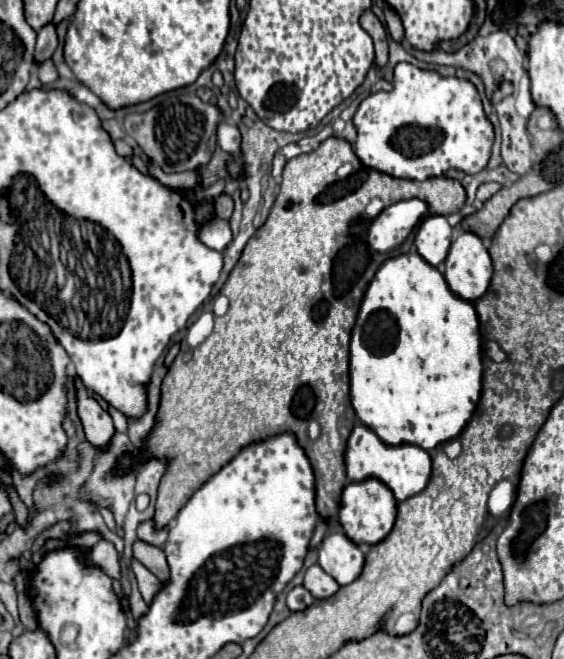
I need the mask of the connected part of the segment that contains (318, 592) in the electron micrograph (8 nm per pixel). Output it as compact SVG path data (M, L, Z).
M311 565L305 571L303 585L315 599L327 599L327 597L335 595L337 589L339 589L337 581L331 575L327 575L319 565Z

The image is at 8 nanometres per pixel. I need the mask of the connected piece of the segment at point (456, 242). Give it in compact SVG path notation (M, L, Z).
M465 231L453 239L443 275L451 291L467 301L475 301L487 291L493 275L491 257L475 233Z

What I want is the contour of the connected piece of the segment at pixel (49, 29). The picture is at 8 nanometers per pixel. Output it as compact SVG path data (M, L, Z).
M49 23L37 33L37 45L35 45L35 65L41 65L43 61L51 59L53 51L57 49L57 33L55 27Z

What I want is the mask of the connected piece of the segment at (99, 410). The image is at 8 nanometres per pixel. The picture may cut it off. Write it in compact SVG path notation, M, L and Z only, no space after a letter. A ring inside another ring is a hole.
M75 377L75 397L77 397L77 415L85 429L87 441L95 447L105 447L115 433L111 415L93 397L87 395L87 389L83 387L79 377Z

